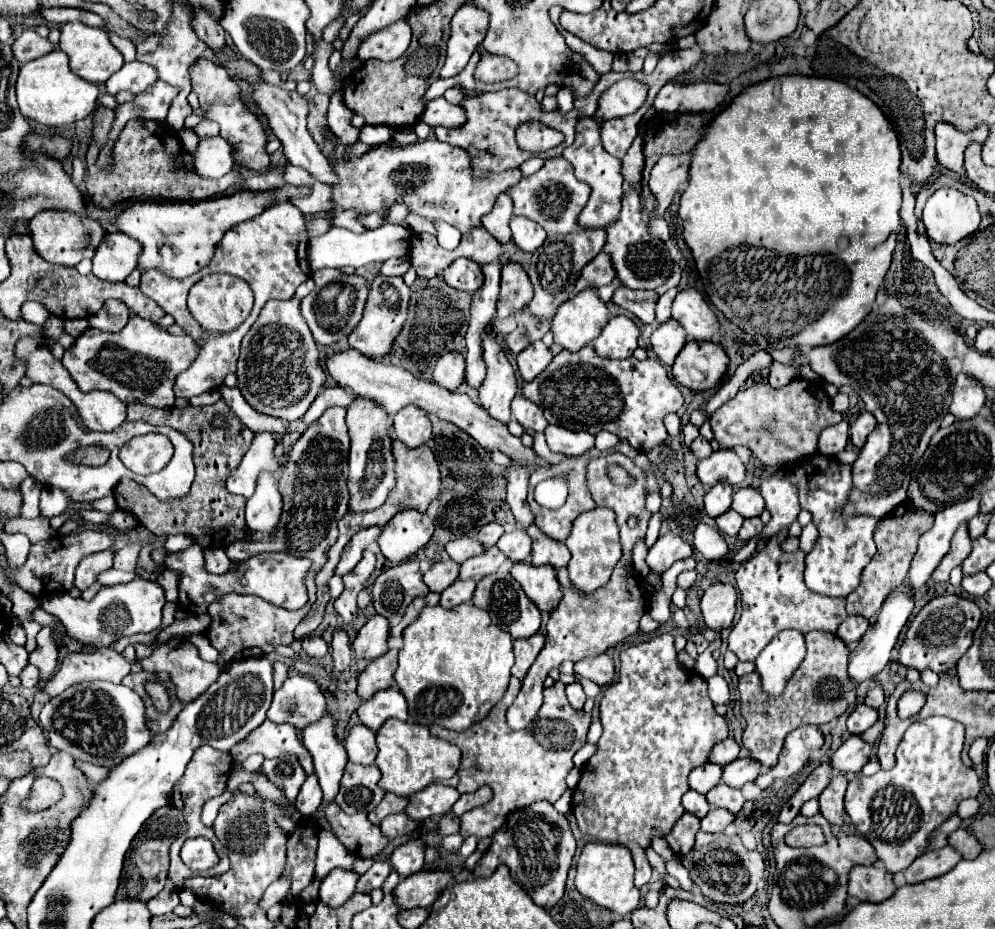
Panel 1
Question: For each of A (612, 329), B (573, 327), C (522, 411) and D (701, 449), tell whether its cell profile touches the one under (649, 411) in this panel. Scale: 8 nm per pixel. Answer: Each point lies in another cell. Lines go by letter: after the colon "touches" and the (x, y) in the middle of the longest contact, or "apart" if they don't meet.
A: touches (607, 357)
B: touches (576, 350)
C: touches (537, 406)
D: apart

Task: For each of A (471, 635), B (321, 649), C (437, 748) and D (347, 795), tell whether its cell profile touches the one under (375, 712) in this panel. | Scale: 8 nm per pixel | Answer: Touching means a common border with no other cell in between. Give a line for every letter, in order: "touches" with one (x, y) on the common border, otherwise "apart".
A: touches (405, 700)
B: apart
C: touches (391, 718)
D: apart

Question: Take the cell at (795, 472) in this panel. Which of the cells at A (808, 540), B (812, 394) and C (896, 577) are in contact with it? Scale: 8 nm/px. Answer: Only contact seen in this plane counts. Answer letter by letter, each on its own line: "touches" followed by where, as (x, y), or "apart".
A: touches (816, 536)
B: touches (797, 459)
C: touches (868, 562)

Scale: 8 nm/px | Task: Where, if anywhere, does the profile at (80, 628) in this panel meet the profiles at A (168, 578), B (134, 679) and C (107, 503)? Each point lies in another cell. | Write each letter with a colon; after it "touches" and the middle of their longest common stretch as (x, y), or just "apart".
A: touches (162, 589)
B: apart
C: apart

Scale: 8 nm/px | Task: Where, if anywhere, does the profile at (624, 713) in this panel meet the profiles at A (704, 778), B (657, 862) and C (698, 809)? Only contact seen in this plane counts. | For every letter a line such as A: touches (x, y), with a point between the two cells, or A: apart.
A: touches (691, 771)
B: touches (647, 857)
C: touches (681, 801)

